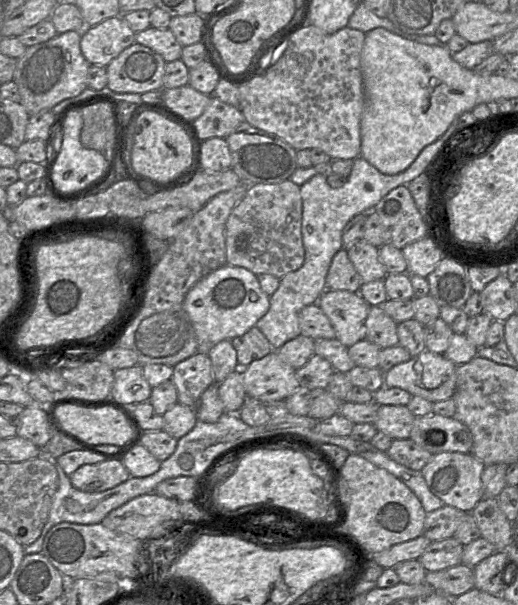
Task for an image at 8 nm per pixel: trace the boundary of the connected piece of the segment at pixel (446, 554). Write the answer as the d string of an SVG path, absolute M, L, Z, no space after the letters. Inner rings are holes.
M454 537L433 541L418 559L427 572L444 570L461 562L464 546Z

